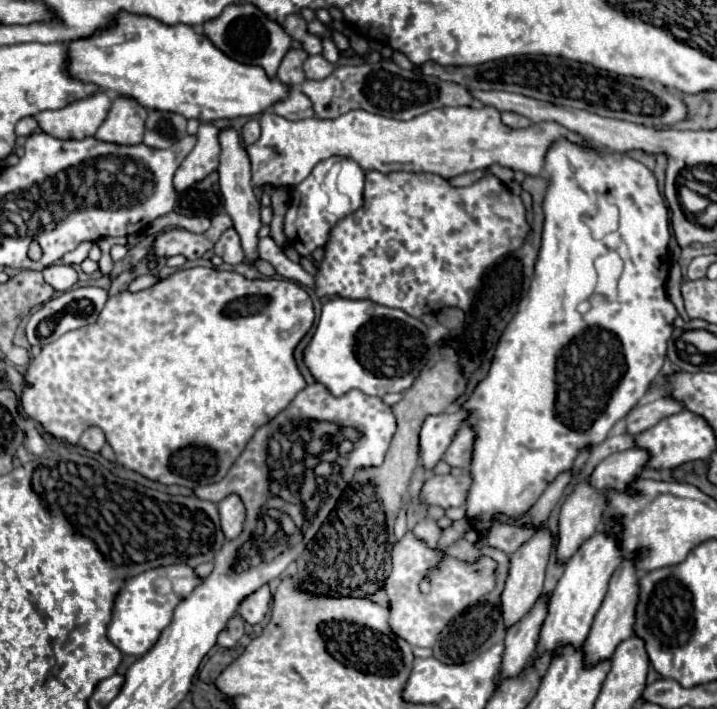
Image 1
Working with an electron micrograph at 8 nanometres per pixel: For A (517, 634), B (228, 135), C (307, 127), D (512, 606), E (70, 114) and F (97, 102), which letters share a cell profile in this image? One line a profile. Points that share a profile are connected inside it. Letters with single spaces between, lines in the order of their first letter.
A
B
C
D
E F

